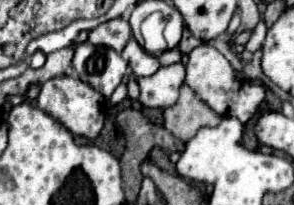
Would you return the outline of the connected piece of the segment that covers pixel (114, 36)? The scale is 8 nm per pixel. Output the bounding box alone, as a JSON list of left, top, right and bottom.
[88,19,132,53]

